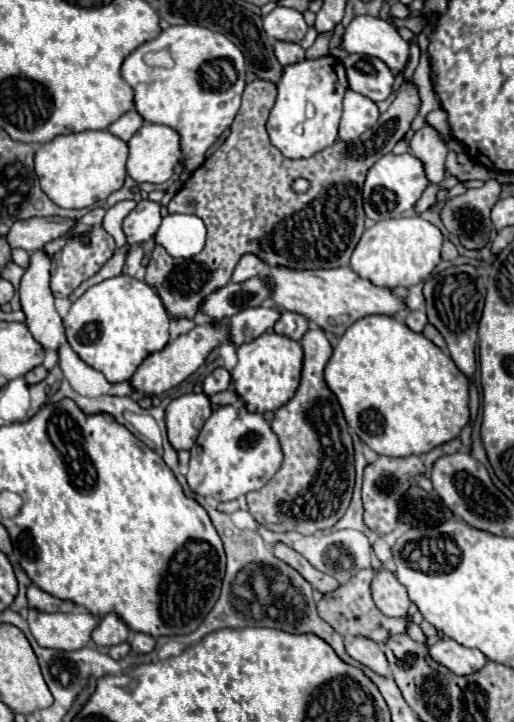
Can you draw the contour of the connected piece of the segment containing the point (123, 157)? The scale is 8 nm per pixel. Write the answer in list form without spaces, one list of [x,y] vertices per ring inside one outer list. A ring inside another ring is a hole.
[[[81,131],[57,135],[35,151],[35,173],[45,195],[59,207],[83,209],[95,201],[107,199],[123,185],[127,171],[127,143],[109,131]]]

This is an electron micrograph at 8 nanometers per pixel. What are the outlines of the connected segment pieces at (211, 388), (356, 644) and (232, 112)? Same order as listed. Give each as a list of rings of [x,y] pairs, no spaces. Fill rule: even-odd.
[[[223,367],[215,369],[215,371],[203,381],[203,393],[209,395],[209,397],[215,395],[215,393],[219,393],[219,391],[227,391],[227,389],[231,389],[231,375],[229,375],[229,371],[223,369]]]
[[[355,637],[355,639],[345,641],[345,649],[361,665],[373,669],[381,677],[389,677],[389,665],[387,665],[383,647],[379,643],[367,641],[365,637]]]
[[[175,25],[175,27],[163,29],[157,39],[147,41],[141,47],[137,47],[123,61],[121,77],[133,87],[133,91],[135,91],[133,103],[135,103],[137,113],[143,117],[143,121],[167,125],[177,131],[179,145],[181,145],[179,165],[183,167],[183,171],[193,173],[205,161],[207,149],[233,123],[233,119],[239,111],[241,93],[245,87],[245,61],[243,61],[243,53],[231,41],[227,41],[227,37],[223,37],[223,33],[217,33],[217,31],[211,31],[205,27],[197,27],[197,25]],[[159,51],[167,51],[171,55],[171,65],[153,67],[145,61],[147,53],[159,53]]]

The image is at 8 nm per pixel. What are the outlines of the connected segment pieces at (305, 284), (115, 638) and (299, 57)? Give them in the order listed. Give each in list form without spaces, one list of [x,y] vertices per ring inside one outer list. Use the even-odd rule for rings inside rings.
[[[269,267],[263,277],[265,283],[273,287],[271,299],[285,311],[293,311],[303,315],[305,319],[317,323],[323,331],[331,331],[335,335],[343,335],[357,319],[367,315],[395,315],[399,309],[405,309],[403,299],[397,299],[389,289],[377,287],[371,281],[359,277],[351,267],[337,269],[315,269],[315,271],[299,271],[289,267]]]
[[[107,613],[99,621],[99,627],[93,631],[93,641],[105,647],[123,643],[127,641],[127,637],[129,637],[129,627],[123,623],[123,619],[117,613]]]
[[[277,41],[275,43],[275,55],[279,59],[279,63],[285,67],[285,65],[293,65],[293,63],[299,63],[305,59],[305,49],[297,43],[283,43],[283,41]]]

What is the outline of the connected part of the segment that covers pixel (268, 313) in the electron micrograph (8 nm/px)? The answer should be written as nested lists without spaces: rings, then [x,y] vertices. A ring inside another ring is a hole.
[[[251,307],[251,309],[239,311],[229,321],[233,343],[237,347],[243,343],[251,343],[259,335],[263,335],[267,329],[271,329],[279,317],[281,313],[269,307]]]

